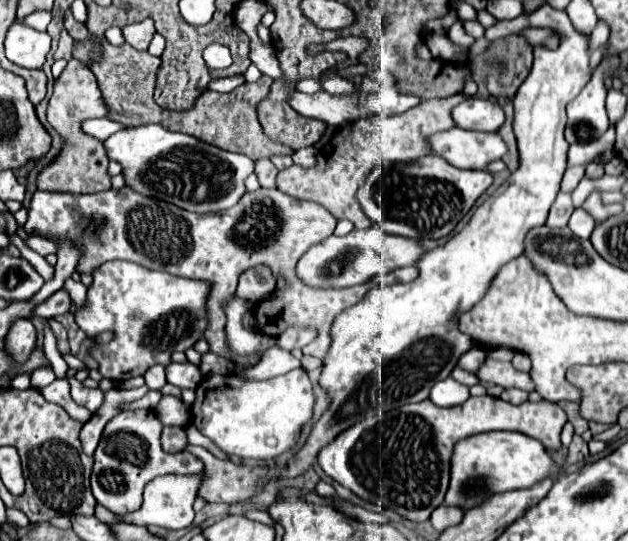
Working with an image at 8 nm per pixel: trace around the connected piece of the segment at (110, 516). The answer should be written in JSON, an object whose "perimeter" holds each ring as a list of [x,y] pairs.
{"perimeter":[[[96,505],[96,517],[98,517],[100,521],[104,521],[104,523],[110,523],[110,525],[112,525],[112,523],[122,523],[122,517],[120,517],[120,515],[104,509],[102,505]]]}

